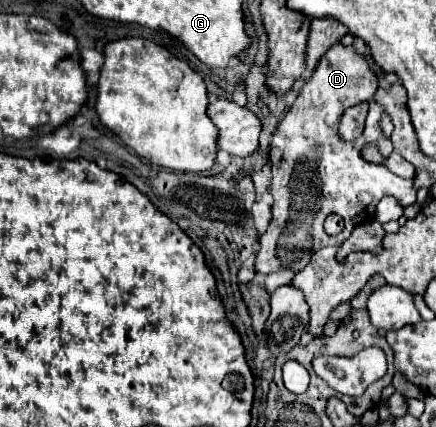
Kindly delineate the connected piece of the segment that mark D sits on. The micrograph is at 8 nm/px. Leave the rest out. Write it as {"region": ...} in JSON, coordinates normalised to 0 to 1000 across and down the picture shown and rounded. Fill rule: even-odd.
{"region":[[[766,103],[734,141],[716,178],[697,192],[679,239],[661,253],[656,272],[638,290],[624,337],[624,431],[619,454],[628,459],[624,515],[615,539],[596,553],[596,585],[587,600],[587,632],[596,642],[638,637],[665,628],[670,637],[693,632],[716,590],[743,576],[780,576],[807,539],[858,511],[867,473],[894,454],[917,468],[922,482],[954,473],[950,426],[899,407],[881,384],[849,384],[826,365],[826,351],[844,333],[862,333],[881,370],[899,361],[899,333],[881,323],[872,281],[881,253],[853,230],[867,206],[867,183],[839,150],[839,141],[817,126],[807,108]],[[849,234],[844,290],[835,314],[817,328],[784,328],[775,314],[775,286],[798,248]],[[693,370],[729,375],[725,393],[683,393]],[[757,501],[784,501],[794,529],[780,548],[752,553],[743,543],[743,515]]]}

